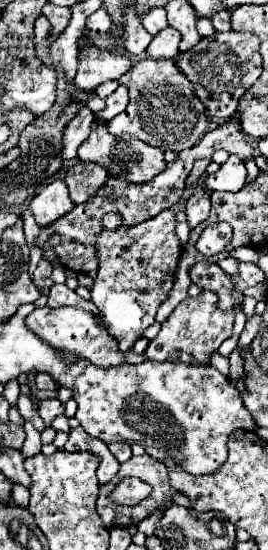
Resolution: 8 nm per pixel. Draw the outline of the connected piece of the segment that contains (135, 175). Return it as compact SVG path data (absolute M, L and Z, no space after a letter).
M95 121L91 125L91 135L79 147L79 159L103 165L111 177L123 177L125 181L131 181L131 183L147 183L167 167L161 149L151 147L139 141L137 137L115 137L107 131L105 121Z

